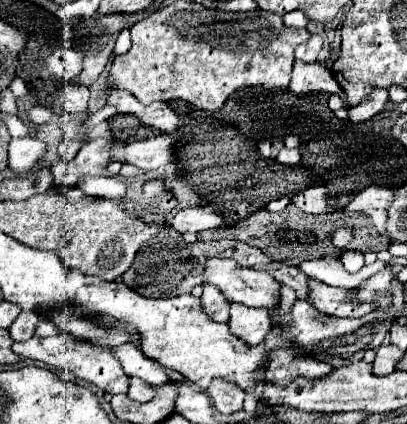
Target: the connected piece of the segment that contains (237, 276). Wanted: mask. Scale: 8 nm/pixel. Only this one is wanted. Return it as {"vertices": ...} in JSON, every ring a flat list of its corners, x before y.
{"vertices":[[212,257,206,261,204,277,234,303,274,309,280,301,280,283,270,273,244,269,236,261]]}

